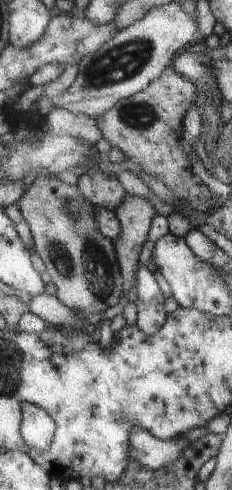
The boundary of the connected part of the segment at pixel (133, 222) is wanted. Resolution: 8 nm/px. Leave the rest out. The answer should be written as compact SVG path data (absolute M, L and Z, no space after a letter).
M129 194L122 206L117 209L119 219L122 221L122 236L115 240L119 261L126 279L125 295L133 287L133 281L139 273L141 253L145 243L149 241L149 233L157 211L151 201L139 196Z

